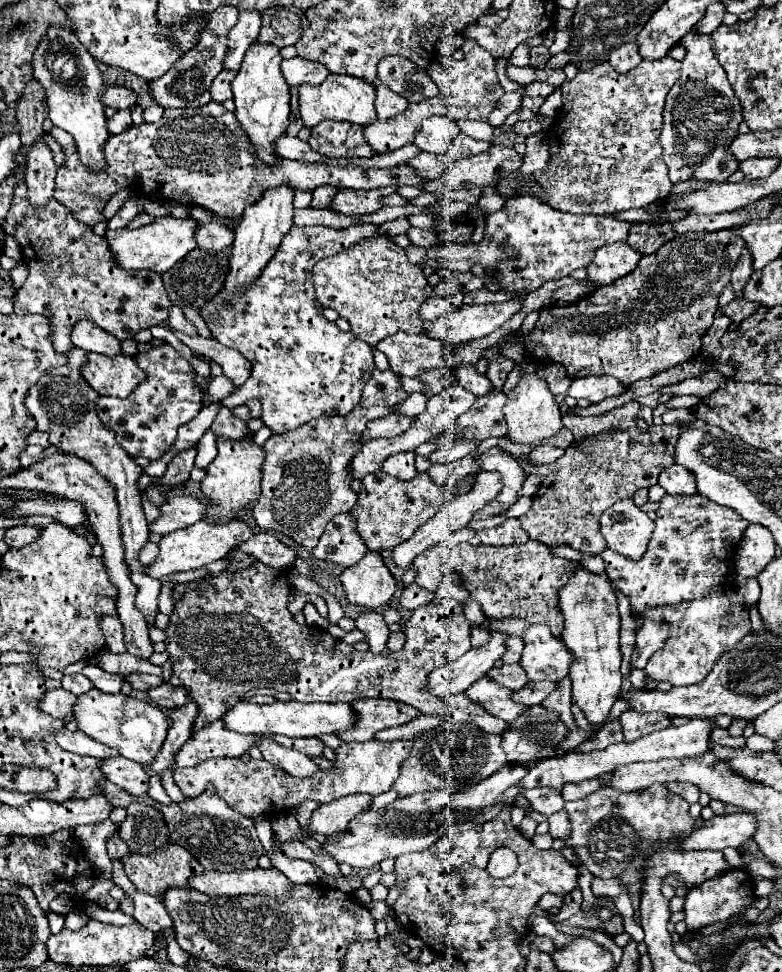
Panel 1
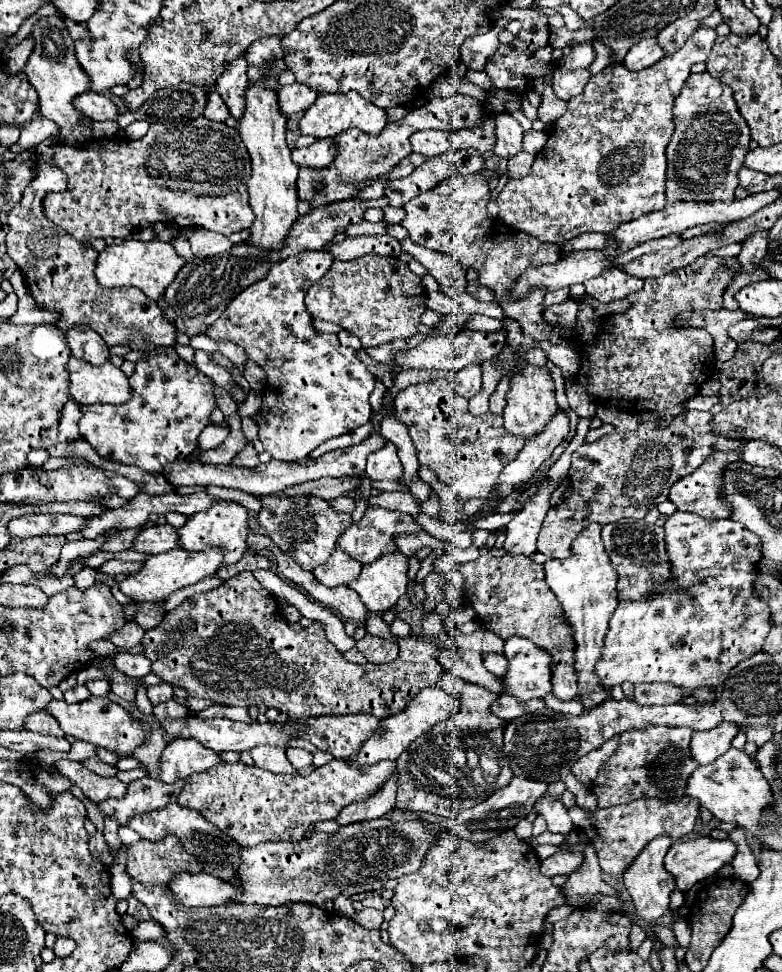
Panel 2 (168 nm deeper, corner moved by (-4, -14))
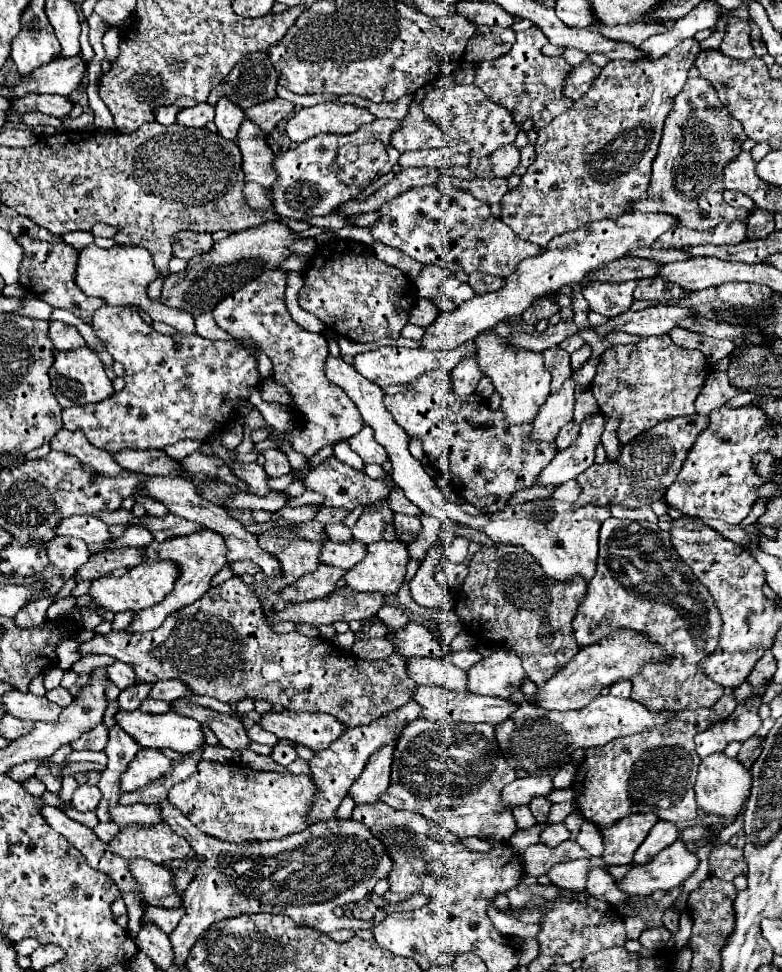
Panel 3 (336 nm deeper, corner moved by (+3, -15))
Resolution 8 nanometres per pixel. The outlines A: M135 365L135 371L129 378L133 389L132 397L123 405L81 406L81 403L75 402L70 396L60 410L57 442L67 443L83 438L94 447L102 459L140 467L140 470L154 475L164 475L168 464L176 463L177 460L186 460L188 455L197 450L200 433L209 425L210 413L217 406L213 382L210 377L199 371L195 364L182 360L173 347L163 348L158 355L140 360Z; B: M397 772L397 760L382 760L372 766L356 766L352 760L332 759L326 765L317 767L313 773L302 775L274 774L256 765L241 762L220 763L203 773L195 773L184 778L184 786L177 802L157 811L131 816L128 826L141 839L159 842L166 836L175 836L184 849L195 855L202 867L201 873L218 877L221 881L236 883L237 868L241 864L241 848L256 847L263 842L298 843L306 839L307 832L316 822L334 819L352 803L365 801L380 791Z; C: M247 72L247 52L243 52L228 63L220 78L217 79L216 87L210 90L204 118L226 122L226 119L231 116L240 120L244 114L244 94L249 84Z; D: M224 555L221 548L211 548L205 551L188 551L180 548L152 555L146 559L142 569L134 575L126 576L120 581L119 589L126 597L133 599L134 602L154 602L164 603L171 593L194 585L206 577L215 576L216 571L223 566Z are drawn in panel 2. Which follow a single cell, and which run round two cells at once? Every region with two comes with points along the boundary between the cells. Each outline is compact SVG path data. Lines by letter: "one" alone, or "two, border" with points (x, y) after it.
A: two, border (81, 406), (77, 427), (82, 437)
B: two, border (177, 801), (184, 807), (197, 810), (241, 847)
C: two, border (215, 87), (223, 101), (231, 115)
D: one

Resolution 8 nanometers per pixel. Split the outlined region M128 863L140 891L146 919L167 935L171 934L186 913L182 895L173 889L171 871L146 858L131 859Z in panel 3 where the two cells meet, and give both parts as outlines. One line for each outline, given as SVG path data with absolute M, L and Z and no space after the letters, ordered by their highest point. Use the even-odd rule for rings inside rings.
M146 858L128 861L128 870L137 883L144 907L175 909L183 905L183 897L173 889L171 871Z
M184 905L175 909L165 909L155 906L144 907L144 915L148 921L159 927L167 935L177 928L186 913Z

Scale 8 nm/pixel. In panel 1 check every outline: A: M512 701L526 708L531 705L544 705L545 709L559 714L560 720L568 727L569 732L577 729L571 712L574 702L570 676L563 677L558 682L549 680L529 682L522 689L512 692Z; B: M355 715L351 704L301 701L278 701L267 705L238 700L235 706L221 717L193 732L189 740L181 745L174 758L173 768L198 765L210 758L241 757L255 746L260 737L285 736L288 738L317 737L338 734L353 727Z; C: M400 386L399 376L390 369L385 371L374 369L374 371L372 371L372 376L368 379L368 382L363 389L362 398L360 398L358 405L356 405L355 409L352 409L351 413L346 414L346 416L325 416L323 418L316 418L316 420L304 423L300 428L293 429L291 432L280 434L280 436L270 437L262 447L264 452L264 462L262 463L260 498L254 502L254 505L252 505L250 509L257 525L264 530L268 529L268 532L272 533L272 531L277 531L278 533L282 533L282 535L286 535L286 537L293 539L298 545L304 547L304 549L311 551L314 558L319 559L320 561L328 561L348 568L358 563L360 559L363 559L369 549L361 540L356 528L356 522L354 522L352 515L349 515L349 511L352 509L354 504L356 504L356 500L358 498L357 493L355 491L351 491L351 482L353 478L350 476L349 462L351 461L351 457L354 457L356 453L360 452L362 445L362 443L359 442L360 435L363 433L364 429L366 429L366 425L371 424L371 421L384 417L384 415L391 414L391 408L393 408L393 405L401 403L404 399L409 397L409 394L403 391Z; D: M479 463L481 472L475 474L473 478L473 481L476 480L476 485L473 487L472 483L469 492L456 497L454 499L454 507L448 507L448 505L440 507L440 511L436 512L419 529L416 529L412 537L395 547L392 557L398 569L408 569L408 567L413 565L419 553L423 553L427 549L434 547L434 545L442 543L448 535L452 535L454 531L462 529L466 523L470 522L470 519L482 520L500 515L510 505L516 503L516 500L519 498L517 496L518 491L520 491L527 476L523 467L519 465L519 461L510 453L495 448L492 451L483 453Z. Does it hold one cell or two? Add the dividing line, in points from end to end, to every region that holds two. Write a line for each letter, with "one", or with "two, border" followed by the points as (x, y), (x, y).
A: two, border (557, 682), (556, 686), (541, 703)
B: two, border (221, 719), (221, 723), (230, 731), (245, 735), (257, 735), (259, 737)
C: two, border (348, 513), (344, 512), (336, 515), (325, 526), (311, 550)
D: two, border (481, 471), (494, 469), (502, 477), (502, 487), (498, 495), (479, 510), (473, 518)

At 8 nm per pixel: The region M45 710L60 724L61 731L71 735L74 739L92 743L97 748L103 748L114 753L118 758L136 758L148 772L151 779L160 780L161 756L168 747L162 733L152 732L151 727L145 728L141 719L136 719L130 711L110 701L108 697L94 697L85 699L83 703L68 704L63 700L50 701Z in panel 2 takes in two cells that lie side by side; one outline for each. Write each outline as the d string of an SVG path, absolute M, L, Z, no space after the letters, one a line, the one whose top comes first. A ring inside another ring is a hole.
M94 697L85 699L83 703L68 704L63 700L50 701L45 710L60 724L61 731L71 735L74 739L92 743L97 748L103 748L114 753L118 758L130 758L132 753L144 744L149 736L141 719L136 719L130 711L110 701L108 697Z
M148 727L147 731L149 731L147 740L136 748L131 757L138 759L144 765L151 779L160 780L161 756L169 743L164 740L162 733L152 732L151 727Z

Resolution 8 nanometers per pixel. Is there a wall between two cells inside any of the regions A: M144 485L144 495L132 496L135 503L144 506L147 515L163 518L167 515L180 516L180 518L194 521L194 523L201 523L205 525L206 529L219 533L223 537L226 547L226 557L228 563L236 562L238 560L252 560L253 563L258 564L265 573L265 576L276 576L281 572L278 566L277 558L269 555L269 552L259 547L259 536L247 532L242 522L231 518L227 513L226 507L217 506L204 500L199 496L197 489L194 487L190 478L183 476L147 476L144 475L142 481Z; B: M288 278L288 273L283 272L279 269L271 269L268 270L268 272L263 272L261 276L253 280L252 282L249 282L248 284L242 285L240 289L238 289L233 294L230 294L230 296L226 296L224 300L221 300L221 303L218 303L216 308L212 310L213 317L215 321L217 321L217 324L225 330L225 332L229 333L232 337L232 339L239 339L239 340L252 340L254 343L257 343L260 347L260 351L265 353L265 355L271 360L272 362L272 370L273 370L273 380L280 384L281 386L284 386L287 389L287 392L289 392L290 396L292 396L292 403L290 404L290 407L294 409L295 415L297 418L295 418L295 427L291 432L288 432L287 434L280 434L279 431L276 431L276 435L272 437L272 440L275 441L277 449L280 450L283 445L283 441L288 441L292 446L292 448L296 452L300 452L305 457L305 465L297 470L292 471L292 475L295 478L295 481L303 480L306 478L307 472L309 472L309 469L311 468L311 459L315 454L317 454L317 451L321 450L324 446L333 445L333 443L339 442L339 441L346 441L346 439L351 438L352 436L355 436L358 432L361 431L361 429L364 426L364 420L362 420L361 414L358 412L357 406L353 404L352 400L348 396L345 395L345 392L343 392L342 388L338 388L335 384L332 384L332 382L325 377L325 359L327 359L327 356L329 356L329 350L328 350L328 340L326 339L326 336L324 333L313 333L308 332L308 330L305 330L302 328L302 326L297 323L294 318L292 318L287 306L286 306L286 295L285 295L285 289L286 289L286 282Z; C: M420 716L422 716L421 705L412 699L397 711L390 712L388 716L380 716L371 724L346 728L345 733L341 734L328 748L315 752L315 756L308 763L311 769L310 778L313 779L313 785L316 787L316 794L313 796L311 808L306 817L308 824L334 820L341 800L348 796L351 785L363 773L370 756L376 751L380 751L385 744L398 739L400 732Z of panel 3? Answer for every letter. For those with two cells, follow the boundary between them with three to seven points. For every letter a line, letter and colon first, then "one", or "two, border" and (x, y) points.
A: two, border (145, 494), (160, 501), (170, 514)
B: one
C: one

